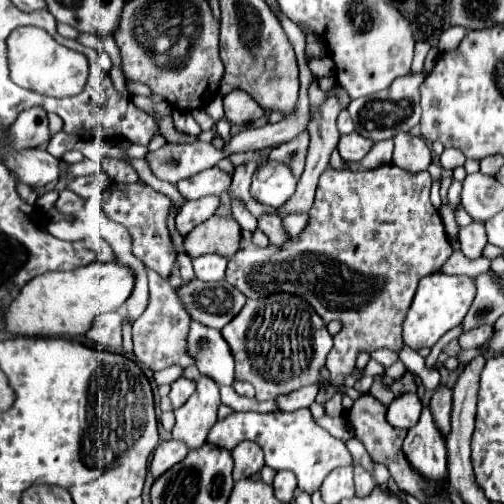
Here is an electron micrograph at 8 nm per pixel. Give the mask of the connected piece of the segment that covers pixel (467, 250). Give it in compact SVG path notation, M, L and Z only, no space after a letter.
M473 222L465 228L459 228L459 242L461 242L461 250L467 258L479 258L485 244L487 244L487 236L485 236L485 226L481 222Z

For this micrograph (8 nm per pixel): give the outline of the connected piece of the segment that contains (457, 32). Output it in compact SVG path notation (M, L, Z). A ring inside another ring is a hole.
M451 26L451 28L447 28L443 34L441 34L441 38L439 38L439 50L441 52L447 52L447 50L455 50L459 44L461 44L461 40L463 40L463 36L467 34L467 30L465 28L461 28L461 26Z

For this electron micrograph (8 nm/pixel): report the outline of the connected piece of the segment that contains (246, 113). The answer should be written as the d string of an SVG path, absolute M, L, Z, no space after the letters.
M243 90L229 92L223 98L223 106L225 106L225 118L237 126L245 126L253 120L259 120L265 114L265 110Z

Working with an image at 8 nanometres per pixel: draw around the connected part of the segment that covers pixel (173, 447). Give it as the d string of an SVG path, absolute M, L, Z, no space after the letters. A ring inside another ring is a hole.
M165 440L161 442L155 452L153 452L153 462L151 462L151 472L153 472L153 478L161 476L161 472L167 472L173 464L181 462L185 456L187 456L189 448L185 448L185 444L177 442L177 440Z

